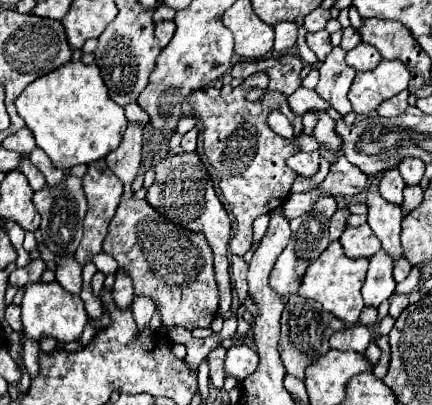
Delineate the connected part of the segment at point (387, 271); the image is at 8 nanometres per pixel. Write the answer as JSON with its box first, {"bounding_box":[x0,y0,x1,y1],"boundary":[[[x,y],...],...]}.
{"bounding_box":[362,249,396,307],"boundary":[[[380,249],[376,255],[370,257],[368,277],[362,287],[364,303],[378,307],[382,301],[386,301],[394,293],[396,284],[396,281],[392,279],[392,259],[388,259],[388,253]]]}

